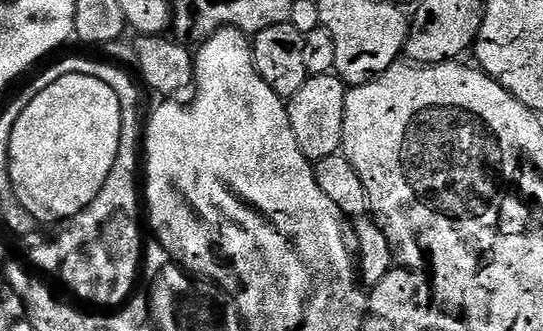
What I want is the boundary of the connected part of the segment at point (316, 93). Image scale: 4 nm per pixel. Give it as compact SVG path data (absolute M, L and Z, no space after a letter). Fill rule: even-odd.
M313 73L298 88L286 105L290 116L290 128L294 128L294 140L298 140L298 148L313 160L325 158L331 154L341 153L344 145L344 113L346 112L346 96L348 90L335 73Z

